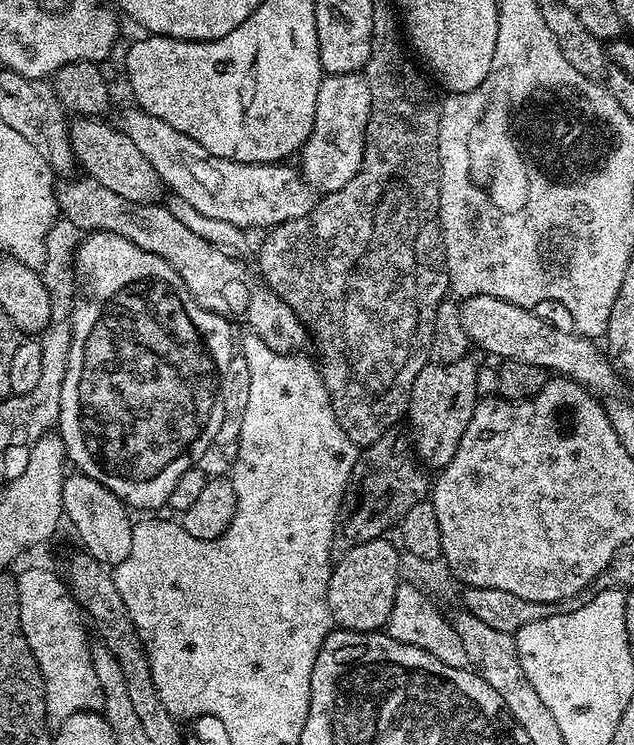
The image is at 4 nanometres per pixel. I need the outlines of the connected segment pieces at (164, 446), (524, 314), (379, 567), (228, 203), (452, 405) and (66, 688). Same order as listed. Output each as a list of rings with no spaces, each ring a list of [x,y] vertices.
[[[89,231],[83,237],[75,254],[76,279],[78,281],[78,295],[75,297],[74,309],[72,312],[72,320],[70,319],[70,327],[72,329],[72,341],[70,342],[70,362],[66,362],[66,374],[62,382],[62,402],[60,403],[60,418],[58,421],[58,435],[64,442],[64,450],[69,461],[72,460],[77,464],[75,466],[81,473],[88,475],[90,478],[97,479],[103,486],[109,488],[117,498],[123,500],[129,509],[135,508],[164,508],[170,498],[170,490],[174,490],[174,486],[178,483],[178,478],[182,478],[182,474],[186,474],[186,470],[190,470],[197,463],[197,460],[203,457],[208,447],[215,445],[215,435],[222,426],[223,406],[222,406],[222,380],[226,375],[226,370],[230,367],[230,362],[234,359],[232,352],[232,328],[229,317],[220,316],[216,312],[206,310],[194,298],[194,294],[190,294],[190,290],[186,290],[186,282],[182,282],[182,278],[178,278],[178,274],[170,267],[158,254],[147,253],[142,250],[141,246],[134,245],[133,242],[127,241],[126,238],[119,237],[118,234],[112,232],[96,232]]]
[[[466,296],[459,301],[459,306],[462,326],[469,341],[475,347],[477,344],[482,351],[496,356],[497,361],[530,362],[530,366],[542,366],[549,374],[577,380],[585,388],[597,393],[615,390],[618,373],[612,361],[601,349],[599,352],[592,345],[595,343],[589,337],[579,335],[567,327],[555,328],[542,317],[535,316],[537,313],[533,309],[511,304],[502,298]]]
[[[388,538],[362,542],[347,549],[343,553],[344,557],[335,561],[328,587],[328,601],[332,619],[341,629],[349,632],[379,632],[387,625],[390,610],[394,606],[394,594],[402,582],[401,553],[393,544]]]
[[[139,106],[131,107],[120,116],[118,121],[120,132],[126,134],[126,138],[130,138],[130,142],[134,142],[138,150],[142,150],[142,154],[146,154],[150,166],[154,166],[158,178],[167,191],[169,188],[172,196],[181,196],[183,200],[190,202],[190,206],[194,206],[198,214],[206,214],[206,218],[218,218],[218,222],[230,222],[230,226],[238,226],[242,230],[249,230],[248,228],[271,230],[282,222],[303,218],[304,215],[310,214],[310,210],[314,210],[318,193],[310,182],[306,182],[304,173],[299,167],[291,168],[291,163],[288,162],[243,164],[226,158],[217,158],[214,154],[210,154],[210,150],[206,150],[206,146],[198,146],[194,138],[186,138],[182,130],[174,130],[174,126],[162,122],[162,118],[154,118]]]
[[[467,355],[458,362],[429,362],[418,370],[418,378],[414,378],[414,386],[408,395],[406,420],[416,427],[411,429],[410,439],[414,445],[415,459],[425,469],[445,468],[450,458],[454,458],[454,450],[458,450],[458,442],[462,442],[466,426],[470,426],[470,418],[478,403],[476,387],[480,384],[480,376],[472,359],[471,355]]]
[[[28,568],[24,573],[19,573],[20,582],[20,617],[22,618],[22,634],[26,634],[26,642],[30,642],[30,650],[34,650],[34,658],[38,662],[38,666],[42,670],[42,678],[44,679],[44,689],[46,690],[46,714],[49,721],[59,722],[70,718],[70,714],[78,714],[79,712],[100,712],[102,708],[102,690],[98,684],[98,674],[94,672],[92,665],[92,644],[88,640],[88,632],[84,629],[86,625],[85,617],[82,615],[82,609],[76,602],[76,597],[72,595],[67,583],[63,579],[60,580],[52,572],[47,572],[44,568]]]

